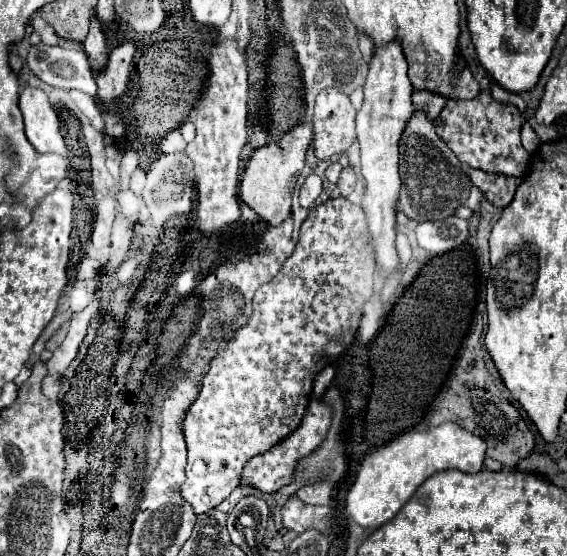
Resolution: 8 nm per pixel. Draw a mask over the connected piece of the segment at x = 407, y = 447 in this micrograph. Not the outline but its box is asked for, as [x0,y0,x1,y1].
[346,421,486,529]

